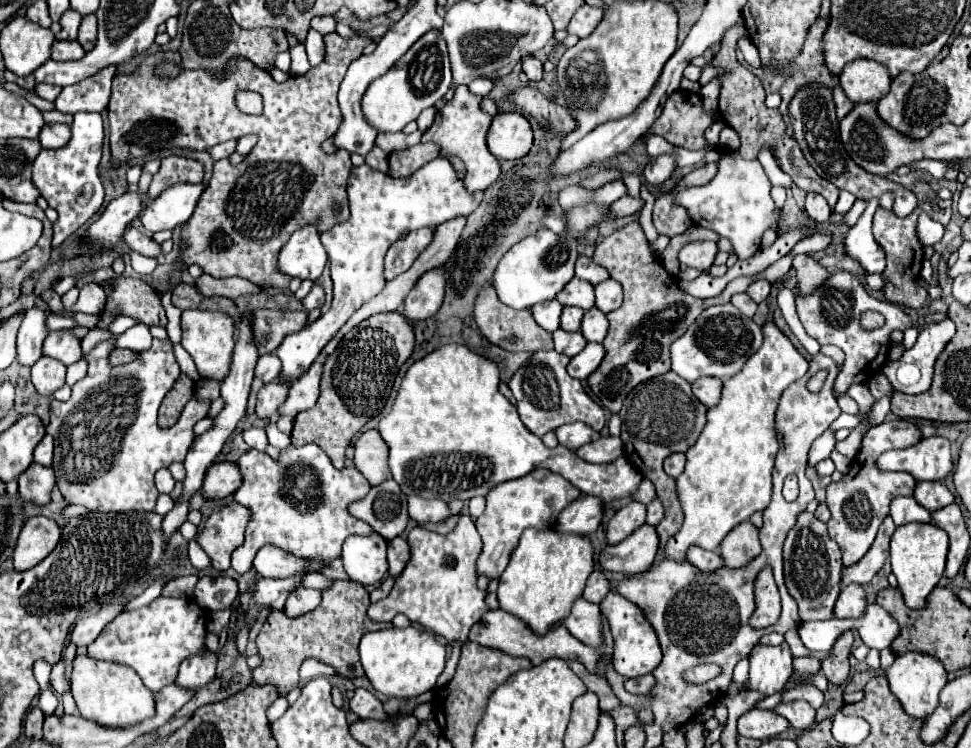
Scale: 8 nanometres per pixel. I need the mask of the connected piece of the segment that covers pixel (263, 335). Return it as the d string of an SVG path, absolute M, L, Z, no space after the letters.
M256 310L252 318L254 326L254 342L260 354L272 354L278 344L288 336L290 332L298 332L306 326L308 312L300 310Z

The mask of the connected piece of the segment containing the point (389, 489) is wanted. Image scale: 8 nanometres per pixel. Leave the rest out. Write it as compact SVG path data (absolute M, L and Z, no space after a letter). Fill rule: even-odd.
M386 480L380 486L370 488L366 498L356 500L348 506L354 518L360 518L372 526L382 538L392 540L400 536L410 520L406 510L406 494L394 480Z

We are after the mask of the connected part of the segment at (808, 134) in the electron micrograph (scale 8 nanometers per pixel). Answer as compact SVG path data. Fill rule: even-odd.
M806 84L806 86L802 86L794 94L794 98L790 100L790 104L788 104L788 116L790 116L792 130L794 130L794 140L800 144L800 148L804 152L804 158L808 160L808 164L824 180L836 184L840 190L852 192L856 198L866 200L866 202L870 198L880 198L886 190L892 190L896 194L892 210L900 218L906 218L906 216L910 216L916 210L918 200L916 200L914 192L910 192L904 186L898 186L898 184L886 180L884 176L874 176L874 174L862 170L846 154L846 150L842 146L842 140L840 140L840 132L838 132L838 118L836 118L836 112L834 112L832 88L828 88L824 84Z

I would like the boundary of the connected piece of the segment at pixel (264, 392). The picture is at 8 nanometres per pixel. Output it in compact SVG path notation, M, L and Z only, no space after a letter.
M270 382L270 384L264 384L262 390L258 392L258 402L256 402L256 414L260 418L268 418L272 414L276 414L278 406L286 400L286 394L288 394L288 388L286 382Z

